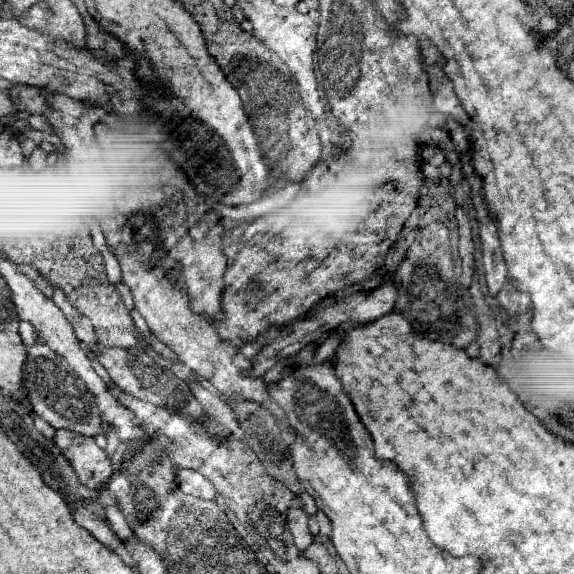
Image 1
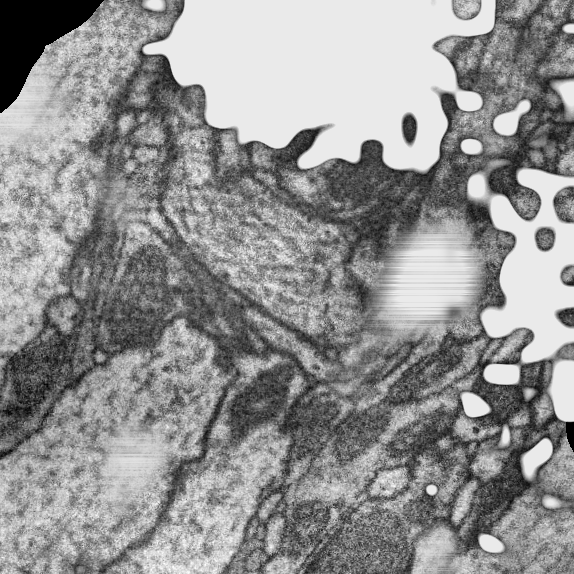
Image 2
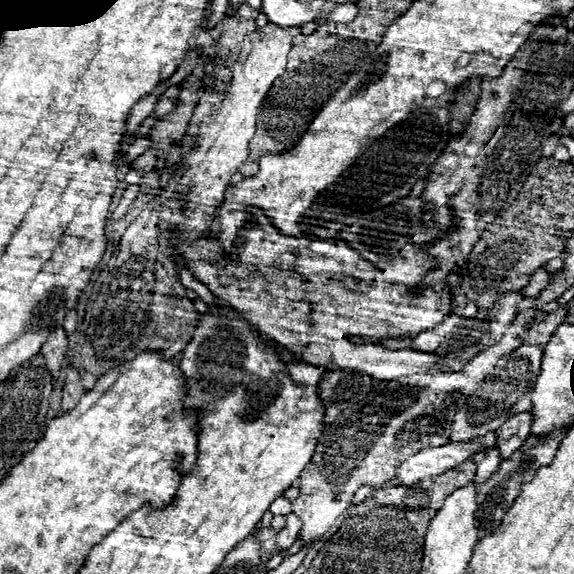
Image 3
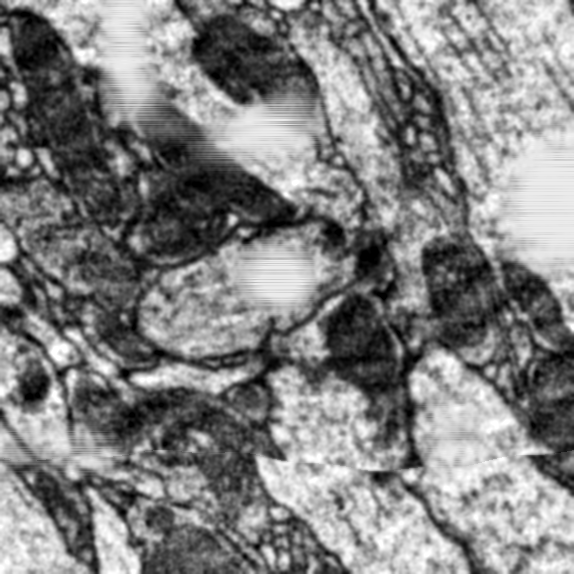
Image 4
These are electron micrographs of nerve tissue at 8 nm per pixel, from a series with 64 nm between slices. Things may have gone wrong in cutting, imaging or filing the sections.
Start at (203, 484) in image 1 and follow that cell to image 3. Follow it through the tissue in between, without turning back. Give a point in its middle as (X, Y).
(435, 461)

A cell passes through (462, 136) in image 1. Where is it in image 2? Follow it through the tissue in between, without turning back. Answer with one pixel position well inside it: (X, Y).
(125, 124)

